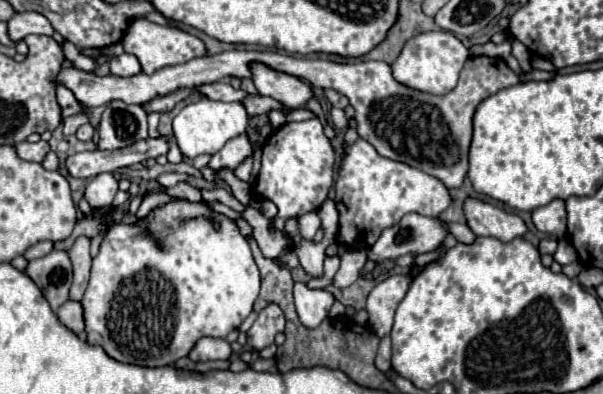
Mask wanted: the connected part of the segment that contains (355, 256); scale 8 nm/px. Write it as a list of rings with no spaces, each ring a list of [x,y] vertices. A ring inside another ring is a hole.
[[[347,249],[341,255],[341,267],[333,277],[333,285],[339,287],[339,289],[345,289],[351,283],[355,283],[355,279],[359,277],[359,271],[365,265],[365,261],[367,261],[365,249]]]

